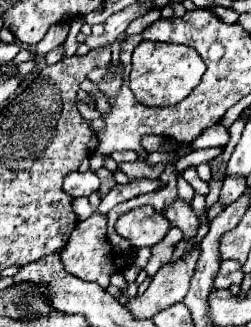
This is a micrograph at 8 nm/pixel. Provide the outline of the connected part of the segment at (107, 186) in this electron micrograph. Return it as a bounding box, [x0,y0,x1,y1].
[96,168,116,196]

